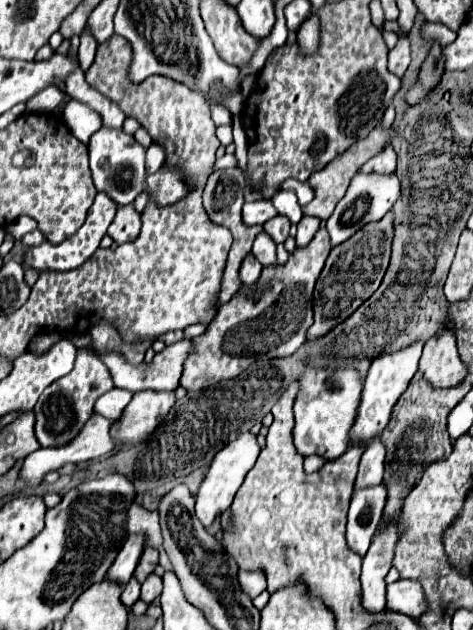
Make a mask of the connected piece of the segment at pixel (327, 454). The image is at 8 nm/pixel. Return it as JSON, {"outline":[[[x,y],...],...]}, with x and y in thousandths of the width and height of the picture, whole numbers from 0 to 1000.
{"outline":[[[649,581],[632,597],[632,622],[624,632],[624,679],[619,705],[636,724],[683,724],[687,730],[712,730],[738,711],[738,683],[755,663],[763,638],[767,600],[755,587],[674,587]]]}

